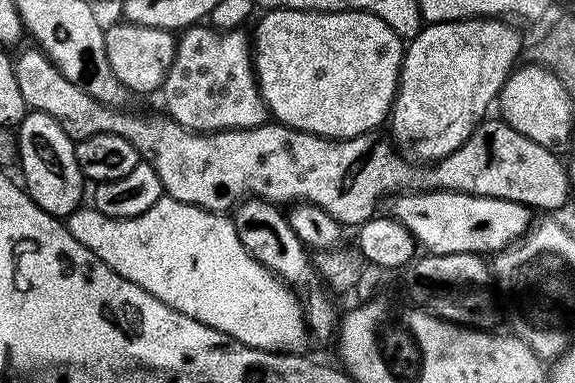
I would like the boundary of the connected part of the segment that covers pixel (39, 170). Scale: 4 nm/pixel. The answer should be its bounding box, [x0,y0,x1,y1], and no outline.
[16,110,83,217]

